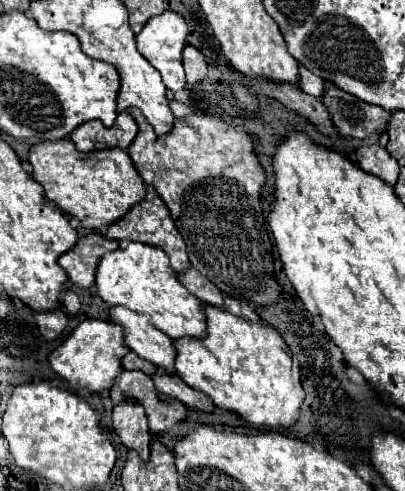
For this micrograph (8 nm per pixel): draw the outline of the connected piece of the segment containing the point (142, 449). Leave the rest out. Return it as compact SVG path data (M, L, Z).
M132 399L118 403L114 405L112 421L114 421L114 431L120 437L122 445L138 451L138 455L144 461L148 461L152 437L148 433L148 419L146 419L144 407Z

